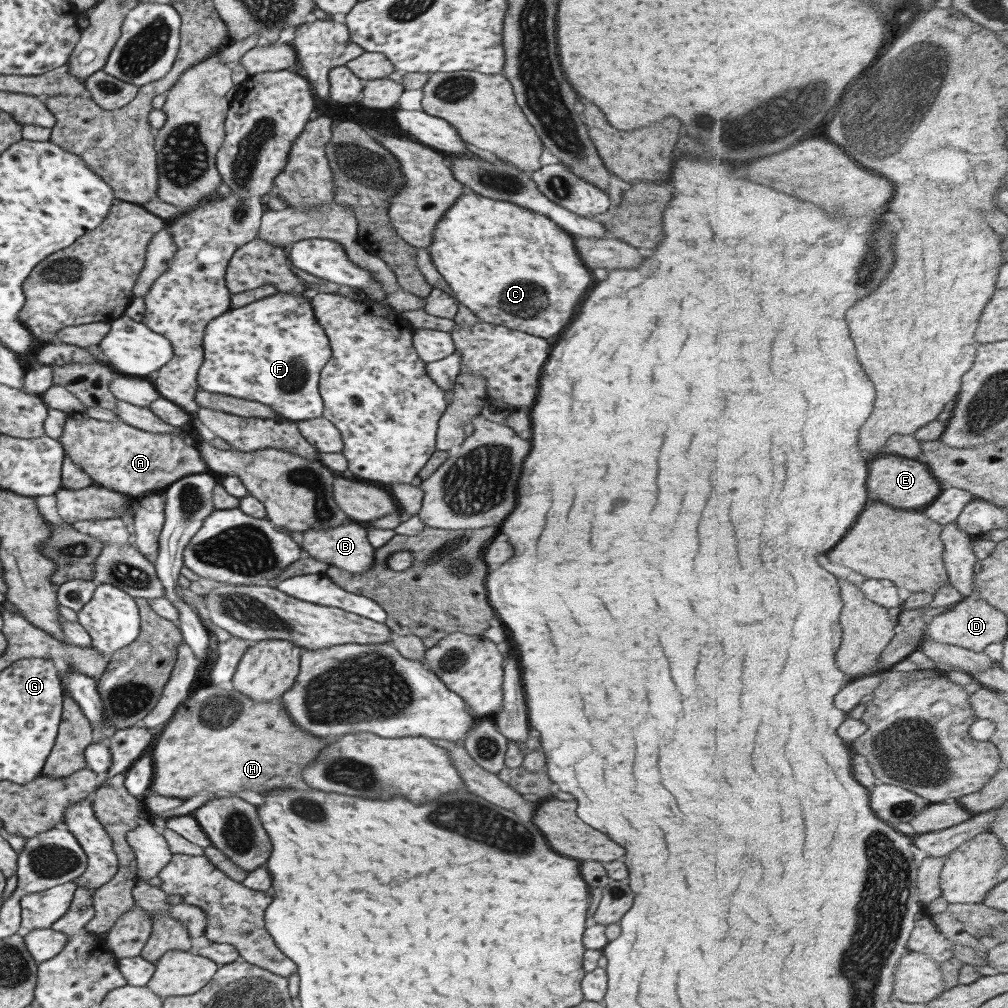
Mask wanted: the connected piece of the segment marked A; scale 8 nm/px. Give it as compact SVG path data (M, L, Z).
M84 413L68 414L63 429L60 442L65 454L90 475L94 484L130 495L134 500L158 493L186 475L210 472L200 451L179 434L146 432L122 420L106 422Z

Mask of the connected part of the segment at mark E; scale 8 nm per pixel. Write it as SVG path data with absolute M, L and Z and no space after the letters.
M885 453L871 462L871 468L870 498L890 502L892 506L898 506L898 508L913 509L929 506L940 496L940 492L944 491L938 484L939 480L936 480L934 474L930 472L931 468L919 459L912 460L902 455Z

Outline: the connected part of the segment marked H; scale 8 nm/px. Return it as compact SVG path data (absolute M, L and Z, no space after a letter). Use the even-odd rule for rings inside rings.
M210 686L194 691L176 709L163 732L156 737L152 759L141 756L125 773L124 786L131 795L144 802L148 794L189 799L202 790L216 794L235 794L242 790L270 791L292 786L292 780L315 762L332 738L315 737L301 729L280 701L256 702L234 688Z

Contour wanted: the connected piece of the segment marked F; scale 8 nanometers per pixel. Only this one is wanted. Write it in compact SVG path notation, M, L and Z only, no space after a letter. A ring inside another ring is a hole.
M277 290L276 294L261 298L260 300L256 300L256 302L251 302L246 306L233 309L230 308L224 314L219 314L214 320L211 320L208 323L203 336L204 356L202 366L200 367L197 376L198 386L200 389L207 390L211 393L225 394L266 404L266 406L273 408L277 412L278 420L286 419L297 423L301 420L318 418L323 414L323 398L319 391L321 370L326 366L326 363L330 360L332 354L328 339L325 330L318 324L313 306L311 305L311 300L308 299L308 297L301 295L300 293L285 293Z

